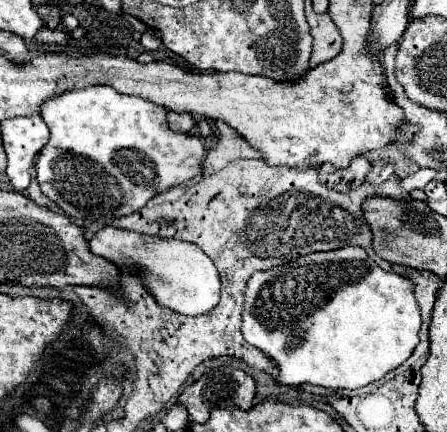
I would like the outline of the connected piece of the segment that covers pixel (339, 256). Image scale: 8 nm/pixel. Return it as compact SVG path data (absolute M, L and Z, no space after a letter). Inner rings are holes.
M345 247L345 249L337 249L337 251L327 251L327 253L311 253L311 255L303 255L287 265L275 267L275 269L267 269L267 271L257 271L249 277L249 281L245 283L243 289L243 315L241 315L241 331L243 337L247 339L247 343L255 345L257 349L261 349L267 357L271 357L279 369L277 375L277 383L281 385L321 385L327 389L359 389L365 387L373 381L383 379L389 371L393 371L395 367L399 367L405 359L409 359L409 355L413 353L415 345L419 343L419 327L421 327L421 315L419 315L419 307L417 301L413 297L413 285L409 279L395 275L395 273L387 273L383 271L361 247Z

